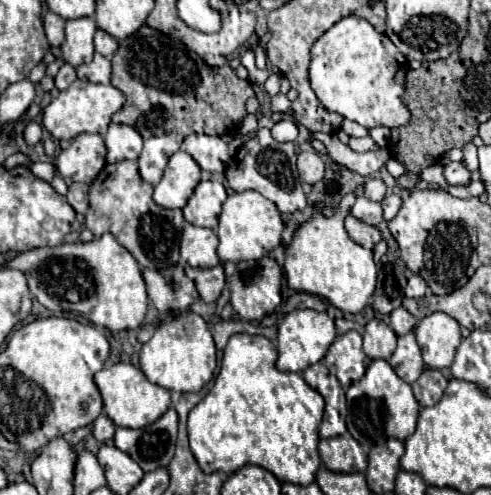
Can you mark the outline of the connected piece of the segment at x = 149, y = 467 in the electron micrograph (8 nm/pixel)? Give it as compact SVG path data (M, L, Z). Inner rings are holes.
M169 408L159 420L145 428L117 428L113 442L119 450L129 454L143 472L153 472L171 462L177 444L177 424L179 416Z

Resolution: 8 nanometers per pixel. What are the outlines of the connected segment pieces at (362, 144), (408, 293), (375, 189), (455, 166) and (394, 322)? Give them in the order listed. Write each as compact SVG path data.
M349 136L347 146L349 146L351 150L355 150L355 152L367 152L367 150L375 150L375 148L379 148L369 136L365 136L365 138L353 138L353 136Z
M411 274L407 288L404 288L404 294L407 298L421 298L427 294L427 284L419 274Z
M369 178L365 182L363 196L369 198L369 200L375 200L375 202L381 202L383 196L385 196L385 190L387 190L387 186L385 186L385 182L381 178Z
M449 162L445 166L445 178L453 186L469 186L471 182L471 172L463 162Z
M403 306L395 308L395 312L391 312L391 328L395 330L395 334L399 334L399 336L407 334L415 328L415 324L417 324L417 320Z

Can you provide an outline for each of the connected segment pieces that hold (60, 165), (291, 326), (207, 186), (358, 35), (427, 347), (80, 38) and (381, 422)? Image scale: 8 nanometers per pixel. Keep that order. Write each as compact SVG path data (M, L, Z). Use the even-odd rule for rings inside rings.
M79 134L71 140L71 146L61 150L55 162L35 162L31 164L31 172L41 180L51 182L55 174L61 174L63 180L71 182L87 182L95 180L95 176L105 166L105 144L99 134Z
M317 310L287 312L279 322L279 332L277 332L277 340L275 340L279 358L277 358L275 366L283 372L285 370L303 372L307 366L319 362L325 356L325 352L327 352L329 344L335 340L335 336L337 336L335 324L327 312L317 312Z
M201 180L183 208L183 216L189 224L203 228L217 228L221 204L225 202L225 186L217 180Z
M347 16L335 22L311 48L309 78L319 102L329 112L355 120L365 128L399 128L411 122L411 112L403 102L407 58L381 32L361 16Z
M435 312L419 320L415 328L417 344L423 352L423 362L429 368L447 368L453 362L461 342L461 326L445 312Z
M77 18L67 20L65 24L65 42L61 44L61 58L71 64L79 66L91 62L93 58L93 34L97 26L91 18Z
M371 360L363 380L347 390L347 430L357 442L383 444L387 438L405 440L415 432L419 404L411 386L403 382L385 360Z

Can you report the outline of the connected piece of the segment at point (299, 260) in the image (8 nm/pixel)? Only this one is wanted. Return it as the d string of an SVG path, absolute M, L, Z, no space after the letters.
M354 192L346 194L340 201L339 210L335 212L333 218L315 214L311 220L301 224L293 234L283 266L291 290L317 294L325 298L331 306L351 314L361 312L367 306L377 282L373 252L353 242L343 226L343 218L349 214L356 198Z

